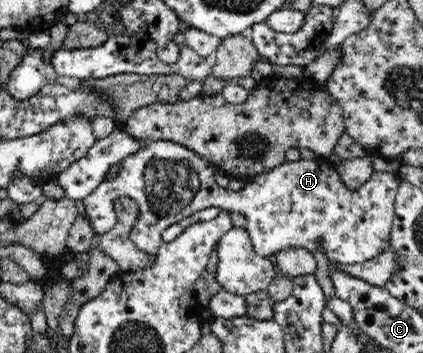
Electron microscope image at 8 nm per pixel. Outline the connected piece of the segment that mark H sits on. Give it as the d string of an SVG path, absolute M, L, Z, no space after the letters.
M151 140L149 144L121 161L121 171L115 177L106 177L80 203L85 215L96 235L111 231L117 223L114 201L117 198L131 198L137 202L139 217L130 231L130 240L141 251L156 255L162 244L162 231L170 225L207 208L227 210L229 213L239 212L244 215L246 222L243 227L248 231L254 252L261 257L273 258L283 249L308 249L315 253L317 247L323 249L327 259L338 263L353 265L370 260L389 247L391 227L396 216L394 205L398 193L399 182L393 172L374 171L371 177L357 189L349 189L341 180L333 166L329 166L326 158L313 158L297 161L285 160L281 165L252 176L238 192L223 189L213 180L213 165L207 158L196 154L192 149L167 140Z

